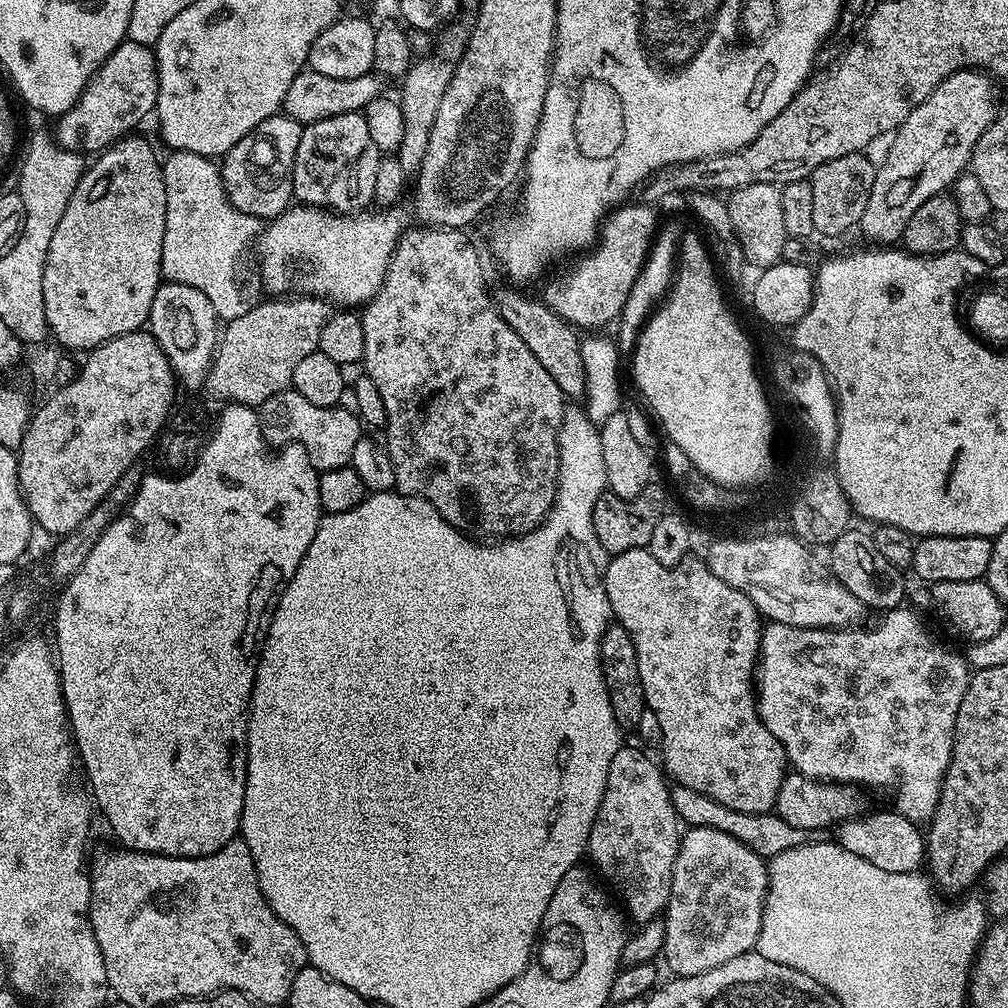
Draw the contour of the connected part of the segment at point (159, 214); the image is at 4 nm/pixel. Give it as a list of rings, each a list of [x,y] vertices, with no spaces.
[[[129,134],[123,140],[116,141],[111,148],[99,153],[96,160],[87,165],[83,176],[78,181],[61,222],[54,230],[54,236],[50,241],[49,253],[46,254],[45,270],[42,272],[42,306],[45,310],[45,318],[48,323],[48,331],[51,339],[56,339],[61,344],[61,349],[84,348],[91,350],[108,340],[118,338],[122,334],[141,331],[148,323],[148,315],[154,302],[154,294],[162,283],[160,263],[162,262],[162,234],[166,230],[166,186],[164,185],[164,169],[161,161],[156,160],[156,152],[143,140],[140,134]]]

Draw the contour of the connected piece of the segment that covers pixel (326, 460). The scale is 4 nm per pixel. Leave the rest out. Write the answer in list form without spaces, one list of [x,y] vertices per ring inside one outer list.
[[[295,390],[274,394],[274,398],[259,405],[258,412],[264,418],[277,416],[280,420],[288,420],[288,432],[292,435],[289,437],[303,446],[306,454],[310,454],[310,462],[319,473],[349,467],[352,463],[354,446],[358,446],[362,438],[360,432],[362,421],[355,412],[339,406],[335,408],[314,406],[314,402],[306,402],[306,398],[302,398],[302,394],[298,394]]]

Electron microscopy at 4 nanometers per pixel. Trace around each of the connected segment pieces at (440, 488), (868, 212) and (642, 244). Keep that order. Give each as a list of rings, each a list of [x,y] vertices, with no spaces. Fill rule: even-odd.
[[[409,227],[401,236],[384,285],[380,287],[376,297],[368,301],[362,312],[362,330],[366,334],[362,372],[370,378],[370,382],[374,382],[374,386],[378,386],[378,393],[385,406],[386,431],[388,430],[386,447],[394,466],[395,491],[401,496],[417,496],[430,502],[430,506],[434,506],[434,510],[438,510],[438,514],[442,514],[442,518],[450,522],[450,526],[473,538],[524,536],[548,517],[556,500],[556,483],[560,477],[558,434],[564,421],[565,394],[558,382],[550,378],[542,362],[538,362],[538,358],[530,354],[530,346],[526,346],[526,342],[522,342],[522,338],[518,338],[518,334],[514,334],[514,330],[506,326],[502,314],[498,314],[493,293],[490,288],[488,292],[488,284],[484,281],[480,256],[476,253],[475,246],[464,237],[465,233],[455,228],[415,227]]]
[[[962,68],[945,78],[926,102],[910,110],[910,118],[891,137],[892,145],[884,161],[879,161],[870,199],[866,201],[866,210],[862,210],[858,228],[872,239],[869,241],[873,245],[895,245],[903,237],[914,210],[922,202],[941,195],[947,189],[944,187],[953,185],[971,165],[978,138],[986,134],[998,115],[996,103],[1000,96],[995,83],[987,71]]]
[[[647,202],[632,203],[625,203],[611,213],[603,223],[596,243],[578,259],[575,259],[578,261],[568,270],[564,270],[550,279],[544,288],[544,293],[542,293],[544,303],[555,310],[559,319],[563,320],[564,318],[577,329],[596,328],[592,330],[604,330],[600,328],[606,327],[611,320],[613,323],[626,306],[626,298],[630,298],[630,290],[636,279],[640,277],[640,272],[644,268],[644,261],[648,259],[652,241],[658,235],[657,209]]]

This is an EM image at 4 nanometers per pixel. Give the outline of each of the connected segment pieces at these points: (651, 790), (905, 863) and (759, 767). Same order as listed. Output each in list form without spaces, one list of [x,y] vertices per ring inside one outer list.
[[[620,747],[618,754],[614,754],[614,762],[610,762],[610,774],[606,774],[606,790],[602,794],[600,809],[590,830],[586,856],[596,863],[595,871],[600,871],[620,891],[620,896],[624,899],[623,911],[629,917],[632,915],[637,925],[657,919],[668,906],[672,871],[680,849],[681,835],[682,821],[674,810],[670,784],[661,765],[657,761],[655,764],[646,753],[639,752],[636,748]]]
[[[898,811],[870,812],[839,825],[838,843],[850,850],[850,854],[858,854],[858,858],[866,858],[866,862],[871,862],[873,866],[879,866],[890,874],[920,872],[926,864],[925,833]]]
[[[647,548],[612,556],[604,571],[604,585],[615,623],[632,635],[634,650],[638,650],[644,702],[658,714],[662,730],[663,771],[675,783],[690,786],[690,790],[698,790],[701,796],[710,796],[730,810],[755,816],[771,813],[789,762],[756,709],[754,673],[760,658],[762,617],[754,602],[718,578],[707,563],[685,562],[667,568]]]

